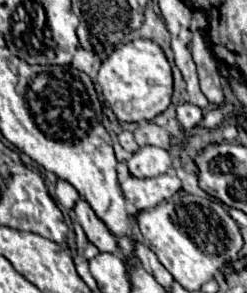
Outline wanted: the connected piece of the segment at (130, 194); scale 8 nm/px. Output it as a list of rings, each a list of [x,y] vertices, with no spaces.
[[[173,172],[155,178],[127,176],[121,182],[121,190],[131,206],[135,206],[137,210],[147,210],[155,208],[159,202],[169,200],[175,192],[179,192],[181,180]]]

